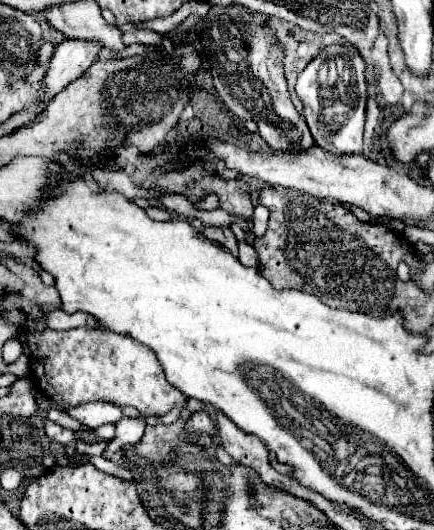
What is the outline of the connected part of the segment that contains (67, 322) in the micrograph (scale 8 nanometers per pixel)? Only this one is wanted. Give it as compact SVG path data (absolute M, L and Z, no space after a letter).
M53 310L51 314L47 314L47 318L37 320L37 332L43 328L53 328L53 330L67 330L67 328L77 328L77 326L87 326L87 328L95 328L95 318L89 314L67 314L63 310Z

